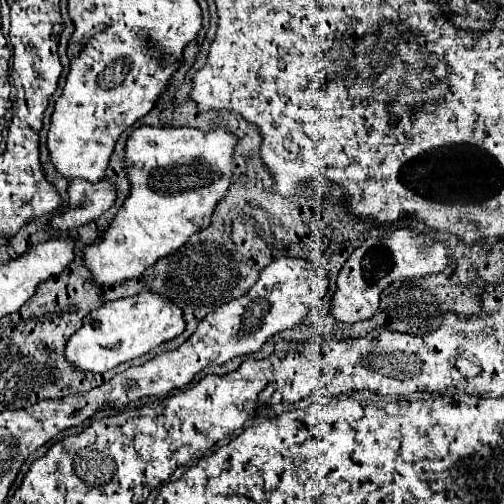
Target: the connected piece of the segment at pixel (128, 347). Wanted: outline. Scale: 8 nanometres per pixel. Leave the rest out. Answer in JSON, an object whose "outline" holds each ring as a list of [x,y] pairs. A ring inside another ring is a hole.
{"outline":[[[140,292],[130,298],[104,302],[84,318],[84,326],[68,340],[66,358],[78,370],[106,372],[122,362],[140,358],[156,346],[180,336],[186,328],[182,308],[168,298],[152,292]]]}

